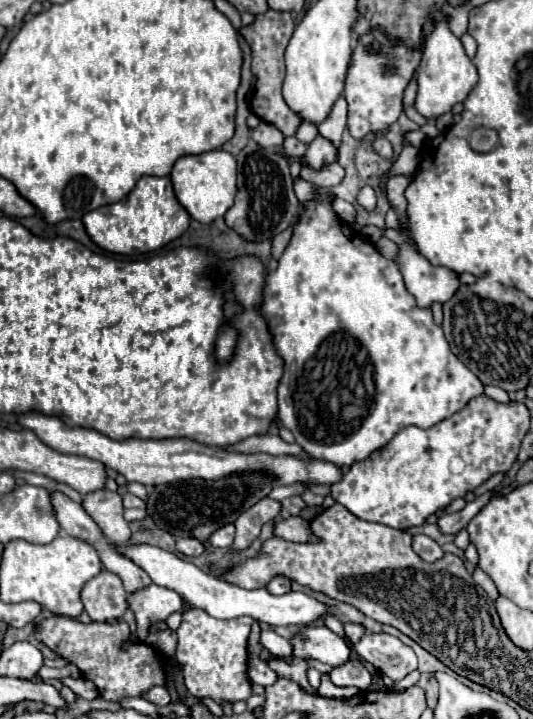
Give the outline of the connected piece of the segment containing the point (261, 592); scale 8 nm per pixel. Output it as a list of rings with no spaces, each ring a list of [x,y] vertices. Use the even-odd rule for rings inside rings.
[[[129,545],[129,547],[117,547],[119,553],[135,561],[153,583],[177,591],[185,601],[189,601],[193,607],[199,607],[207,611],[215,619],[235,619],[235,617],[253,617],[261,623],[267,623],[271,627],[285,627],[285,625],[311,625],[317,619],[325,619],[331,613],[331,607],[327,603],[317,601],[315,597],[303,593],[303,591],[289,591],[281,597],[271,595],[267,589],[243,589],[239,585],[227,583],[223,579],[217,579],[213,573],[207,575],[199,567],[195,567],[189,561],[179,559],[177,555],[153,547],[153,545]]]

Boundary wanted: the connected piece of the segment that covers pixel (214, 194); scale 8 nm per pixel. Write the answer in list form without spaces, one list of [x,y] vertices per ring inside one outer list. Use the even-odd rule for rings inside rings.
[[[223,149],[207,151],[201,155],[187,155],[181,157],[171,171],[171,181],[175,187],[175,195],[185,211],[199,223],[211,223],[217,217],[223,217],[225,211],[233,205],[235,197],[235,157]]]

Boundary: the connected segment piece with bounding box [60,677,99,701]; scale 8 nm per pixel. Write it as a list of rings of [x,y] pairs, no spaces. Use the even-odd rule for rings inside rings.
[[[83,677],[78,679],[64,678],[60,681],[64,686],[69,687],[75,694],[88,701],[92,701],[99,696],[99,692],[95,685],[88,679],[83,679]]]

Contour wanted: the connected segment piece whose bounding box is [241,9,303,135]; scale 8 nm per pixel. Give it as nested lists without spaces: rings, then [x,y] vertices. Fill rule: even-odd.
[[[269,9],[267,13],[263,15],[257,15],[255,21],[247,27],[243,27],[243,35],[245,35],[245,41],[251,45],[251,51],[253,51],[253,65],[251,65],[251,71],[253,75],[257,77],[257,83],[255,83],[255,97],[251,99],[251,111],[265,123],[271,123],[275,125],[277,129],[281,129],[285,135],[295,135],[297,127],[301,125],[301,117],[289,109],[289,105],[285,103],[283,95],[281,95],[281,85],[283,85],[283,79],[285,79],[285,63],[283,63],[283,53],[285,53],[285,47],[289,43],[289,37],[295,29],[295,23],[293,23],[293,17],[291,13],[279,13],[279,11],[273,11]]]

